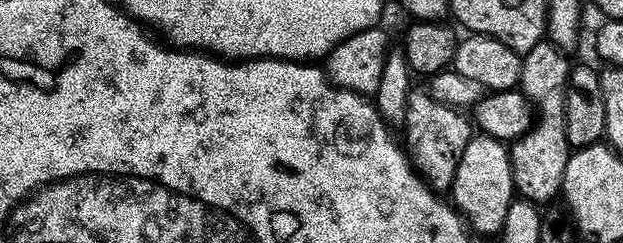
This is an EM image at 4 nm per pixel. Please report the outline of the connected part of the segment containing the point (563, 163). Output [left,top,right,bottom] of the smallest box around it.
[510,85,573,205]

